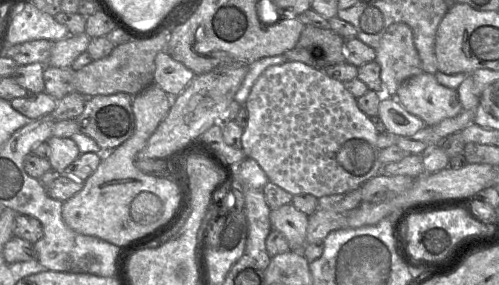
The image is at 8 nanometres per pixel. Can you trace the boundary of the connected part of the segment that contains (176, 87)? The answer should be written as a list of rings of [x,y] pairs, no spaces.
[[[167,51],[156,55],[153,83],[170,97],[178,96],[194,77],[195,74],[190,69],[173,59]]]

